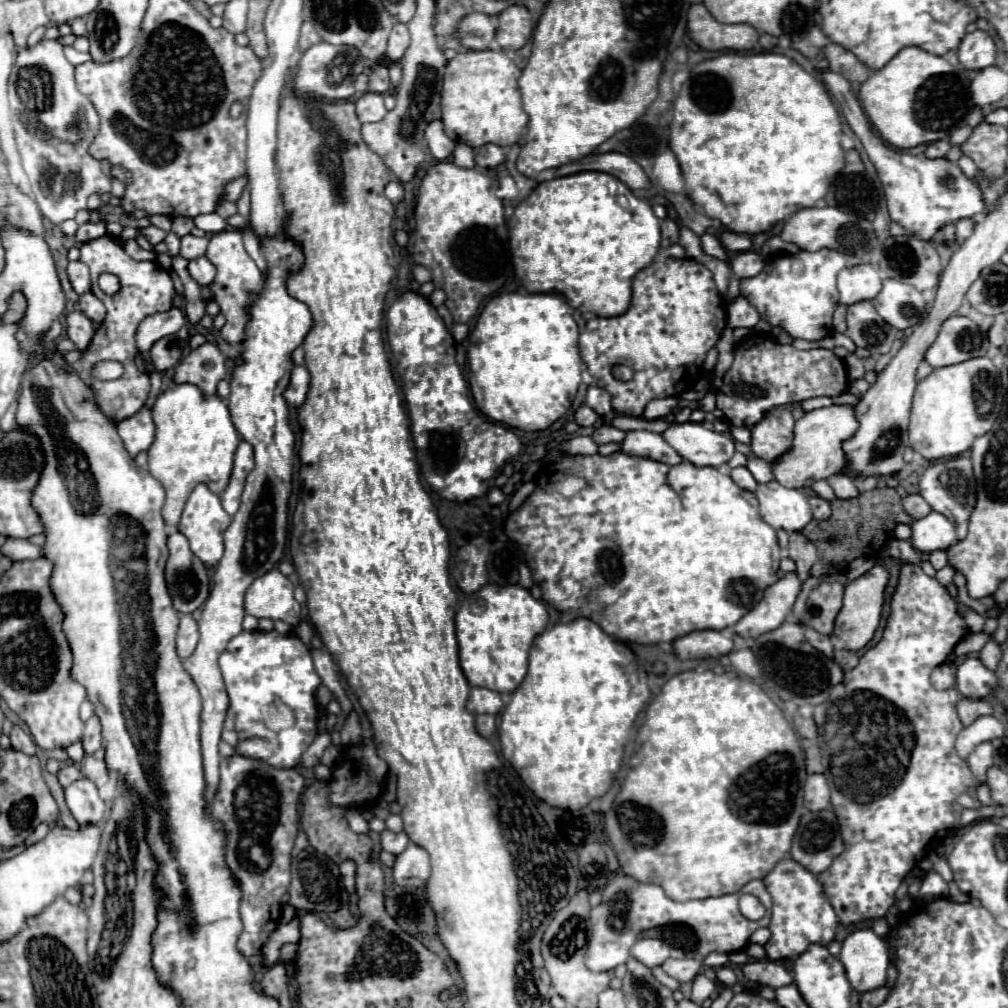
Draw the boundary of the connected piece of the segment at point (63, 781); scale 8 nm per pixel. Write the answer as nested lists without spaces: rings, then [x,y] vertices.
[[[67,766],[67,768],[61,768],[59,772],[57,772],[57,780],[59,780],[59,784],[65,788],[65,786],[69,786],[73,780],[77,780],[79,778],[79,770],[77,768],[73,768],[73,766]]]

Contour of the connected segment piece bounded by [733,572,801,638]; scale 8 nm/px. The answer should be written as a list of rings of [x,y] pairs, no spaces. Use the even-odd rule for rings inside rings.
[[[785,574],[773,586],[769,586],[763,600],[749,614],[745,614],[745,618],[741,618],[737,626],[733,626],[735,634],[739,634],[741,638],[757,638],[781,626],[781,622],[785,622],[785,618],[789,616],[799,590],[801,580],[797,578],[797,574]]]

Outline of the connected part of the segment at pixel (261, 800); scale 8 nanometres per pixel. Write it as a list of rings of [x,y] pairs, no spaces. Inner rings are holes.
[[[233,754],[221,760],[219,786],[211,802],[211,814],[229,830],[227,864],[241,880],[243,932],[237,948],[245,956],[259,956],[269,934],[279,924],[281,898],[291,882],[291,850],[299,832],[297,804],[303,792],[303,776],[297,770],[277,770],[261,760]]]

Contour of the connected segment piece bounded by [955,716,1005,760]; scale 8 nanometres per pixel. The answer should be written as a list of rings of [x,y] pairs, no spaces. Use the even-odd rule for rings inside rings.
[[[979,716],[973,724],[965,726],[957,740],[955,740],[955,750],[957,754],[967,760],[967,756],[975,750],[975,746],[979,746],[981,742],[987,742],[987,740],[995,740],[995,738],[1001,738],[1005,734],[1005,726],[993,718],[993,716]]]

